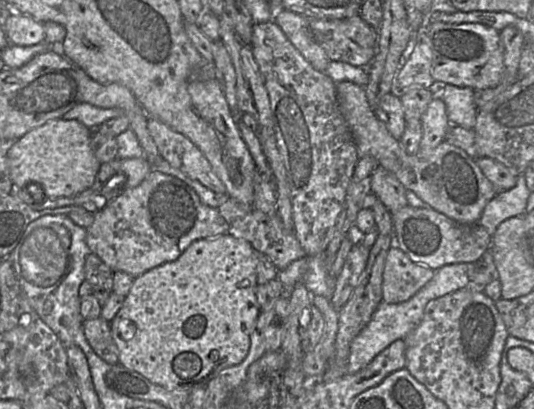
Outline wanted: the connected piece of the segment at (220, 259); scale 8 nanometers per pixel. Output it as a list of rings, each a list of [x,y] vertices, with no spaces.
[[[225,233],[215,238],[196,240],[176,260],[163,263],[135,277],[122,307],[110,321],[111,334],[118,349],[118,362],[125,368],[138,372],[150,382],[168,390],[177,387],[207,386],[209,381],[222,370],[242,362],[249,352],[251,333],[260,314],[260,305],[256,297],[258,285],[256,253],[249,242]]]

